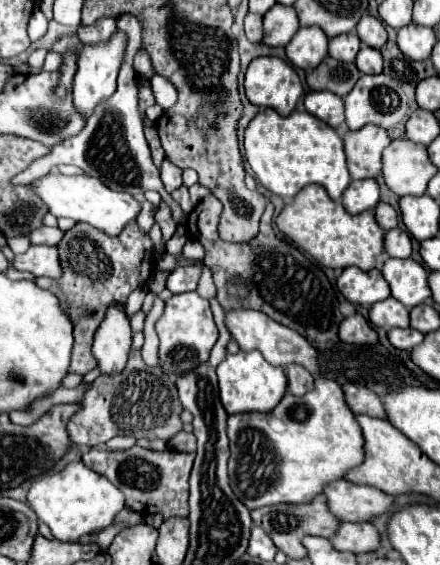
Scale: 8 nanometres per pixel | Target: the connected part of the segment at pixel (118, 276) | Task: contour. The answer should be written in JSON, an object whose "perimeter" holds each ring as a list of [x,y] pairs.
{"perimeter":[[[77,223],[69,231],[65,231],[61,243],[57,245],[61,257],[63,275],[57,279],[59,289],[63,291],[61,309],[69,315],[73,323],[73,353],[69,373],[85,375],[95,369],[95,357],[91,355],[93,335],[99,329],[105,313],[113,305],[125,305],[131,291],[139,285],[147,283],[153,275],[153,241],[147,233],[143,233],[137,223],[127,223],[121,235],[107,237],[103,231],[95,227],[85,227],[85,223]]]}

